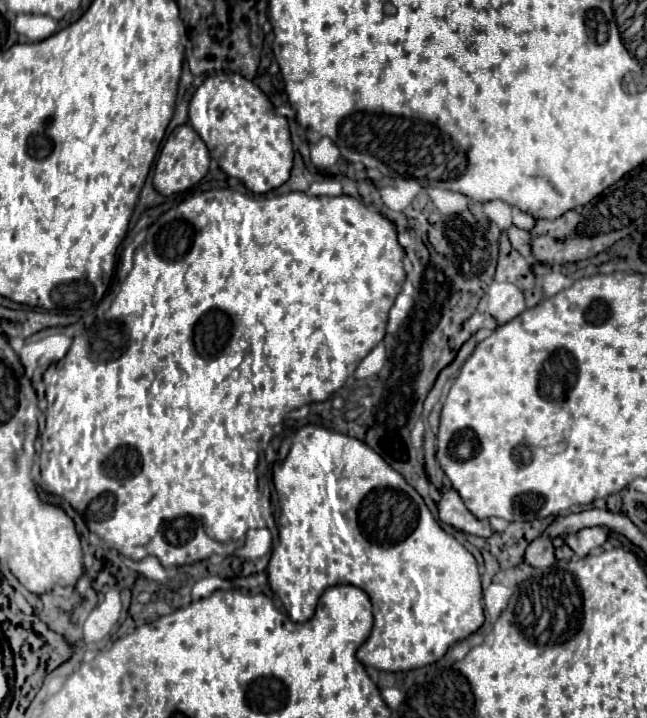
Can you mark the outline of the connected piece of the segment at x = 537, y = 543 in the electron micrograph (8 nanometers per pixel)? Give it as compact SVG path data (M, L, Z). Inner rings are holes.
M540 536L530 542L530 546L526 550L526 562L534 568L548 568L548 566L556 564L554 546L552 546L550 536Z

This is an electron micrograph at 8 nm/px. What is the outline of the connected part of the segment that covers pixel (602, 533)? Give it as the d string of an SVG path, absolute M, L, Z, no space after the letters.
M602 526L596 528L582 528L576 534L564 536L566 544L578 554L578 556L586 556L588 552L592 552L594 548L600 548L608 538L608 530Z

